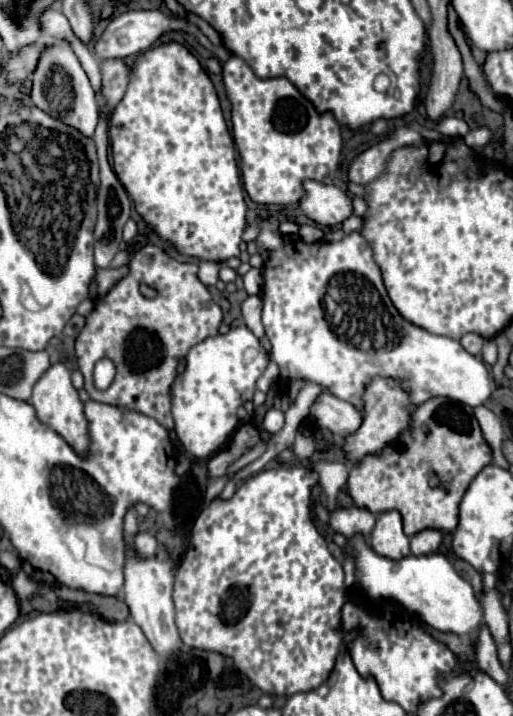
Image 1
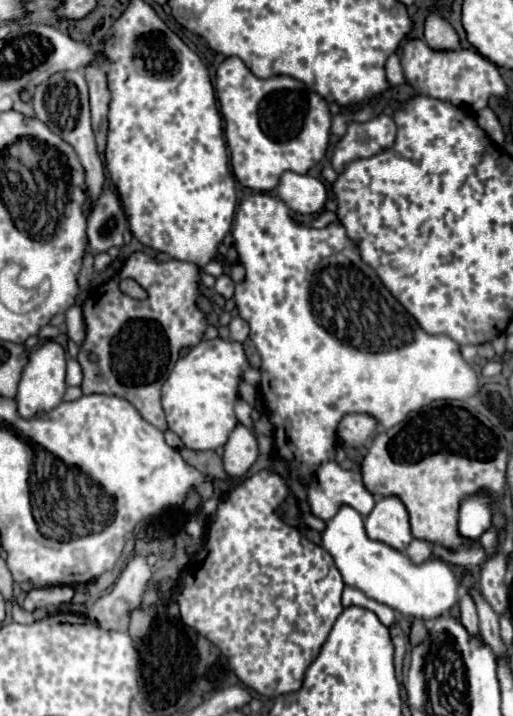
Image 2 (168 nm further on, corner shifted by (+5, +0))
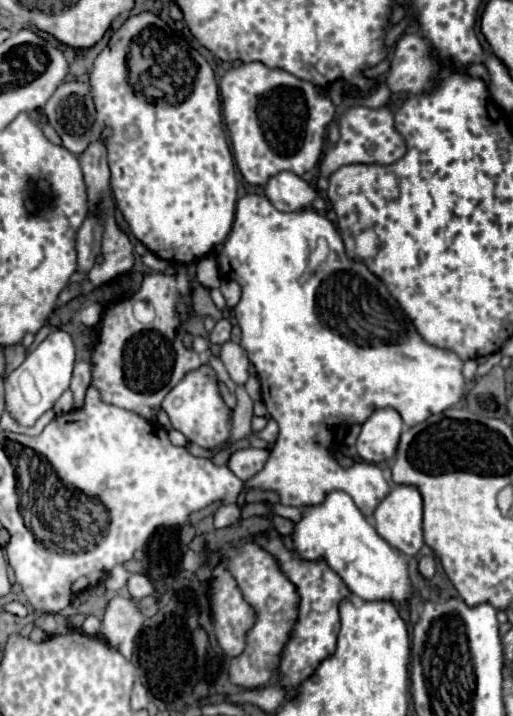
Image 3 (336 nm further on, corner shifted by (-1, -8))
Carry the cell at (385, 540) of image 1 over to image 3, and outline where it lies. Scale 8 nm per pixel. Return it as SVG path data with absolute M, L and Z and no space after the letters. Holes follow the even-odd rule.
M395 484L391 492L379 502L375 510L375 530L381 538L385 538L393 548L407 556L415 556L423 546L423 498L415 486Z

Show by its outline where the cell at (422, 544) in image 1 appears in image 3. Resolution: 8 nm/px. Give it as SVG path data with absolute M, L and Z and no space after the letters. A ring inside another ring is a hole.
M423 556L419 560L419 572L425 580L431 580L435 576L435 558L433 556Z

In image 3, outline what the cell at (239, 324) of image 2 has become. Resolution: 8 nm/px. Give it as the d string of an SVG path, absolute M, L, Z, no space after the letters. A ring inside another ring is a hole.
M225 342L221 346L221 362L225 364L227 372L229 372L229 378L235 382L235 384L245 384L247 378L249 378L249 360L245 356L245 350L235 344L235 342Z

